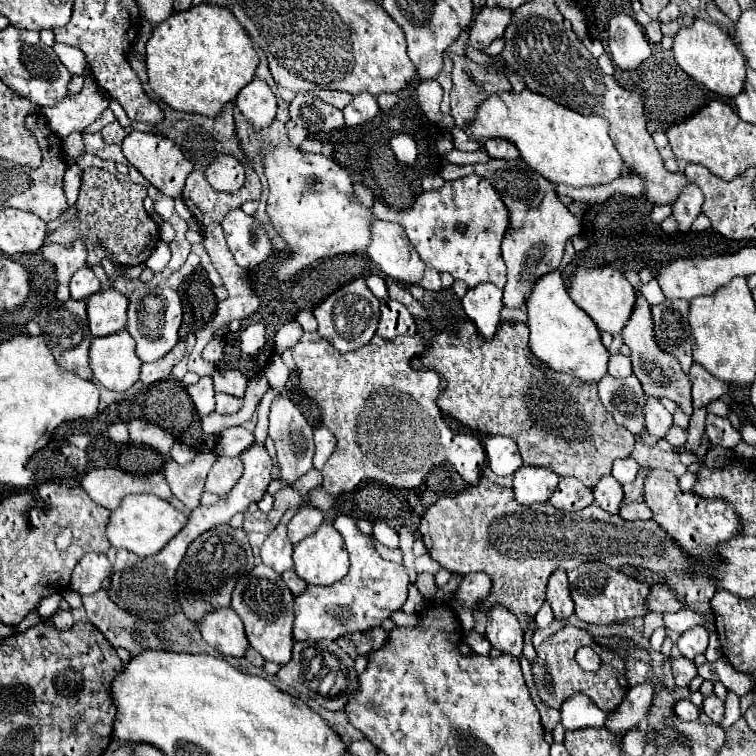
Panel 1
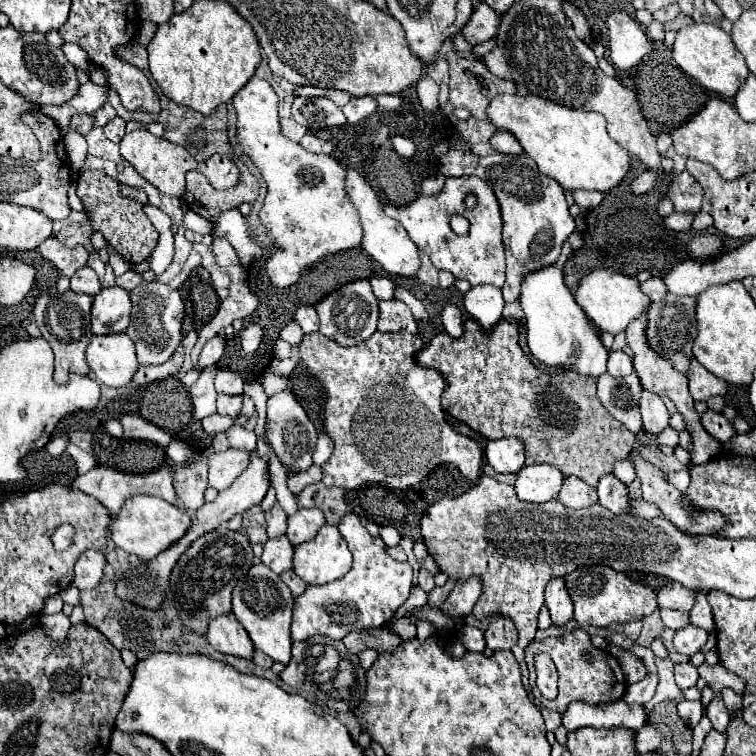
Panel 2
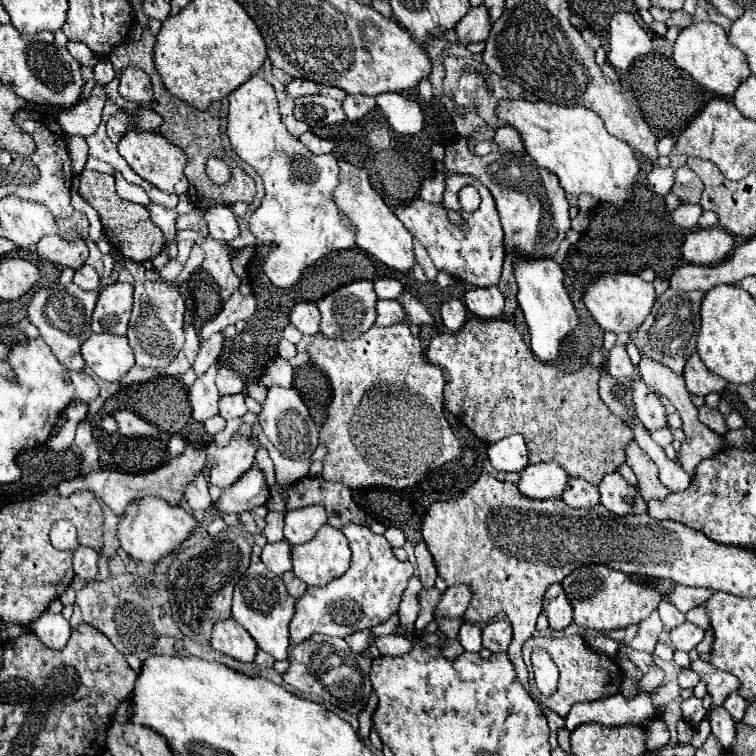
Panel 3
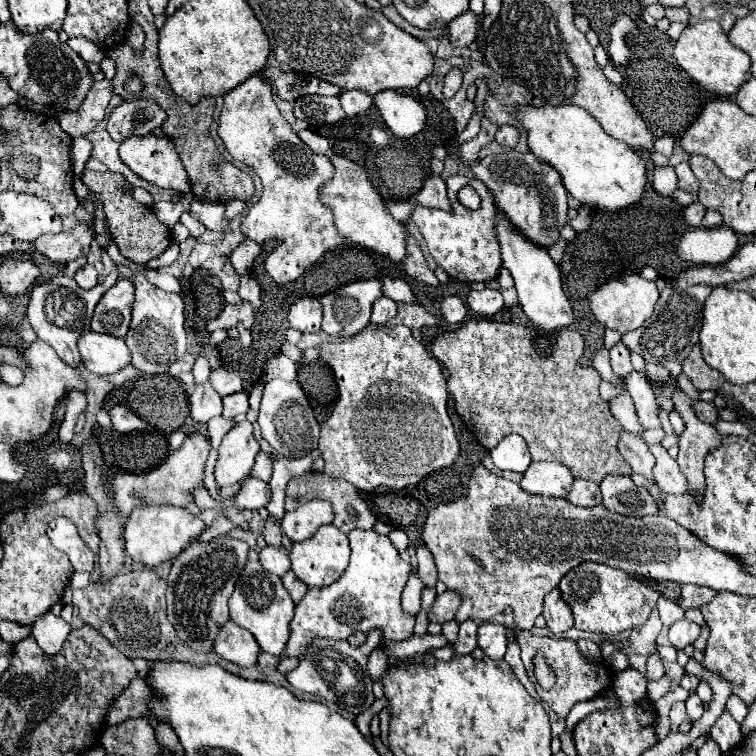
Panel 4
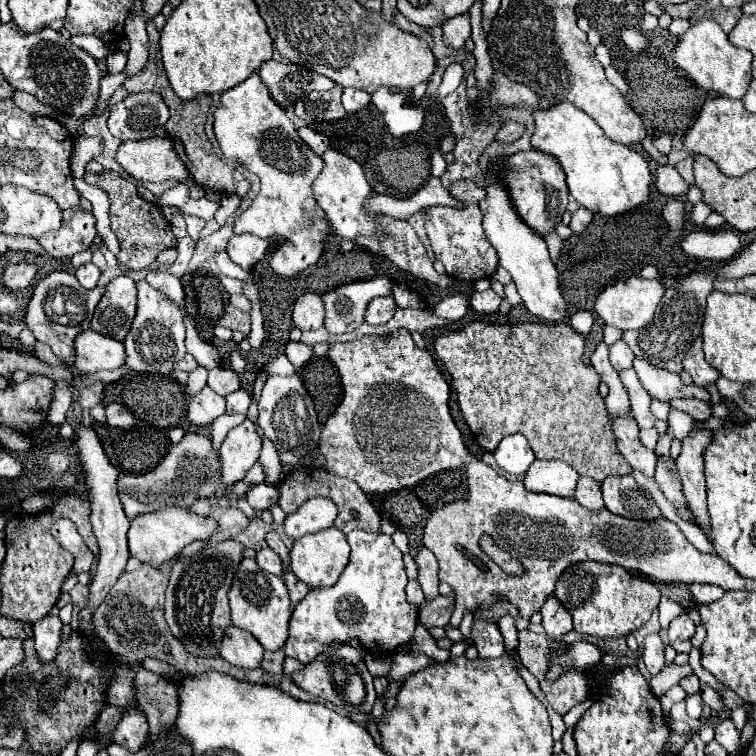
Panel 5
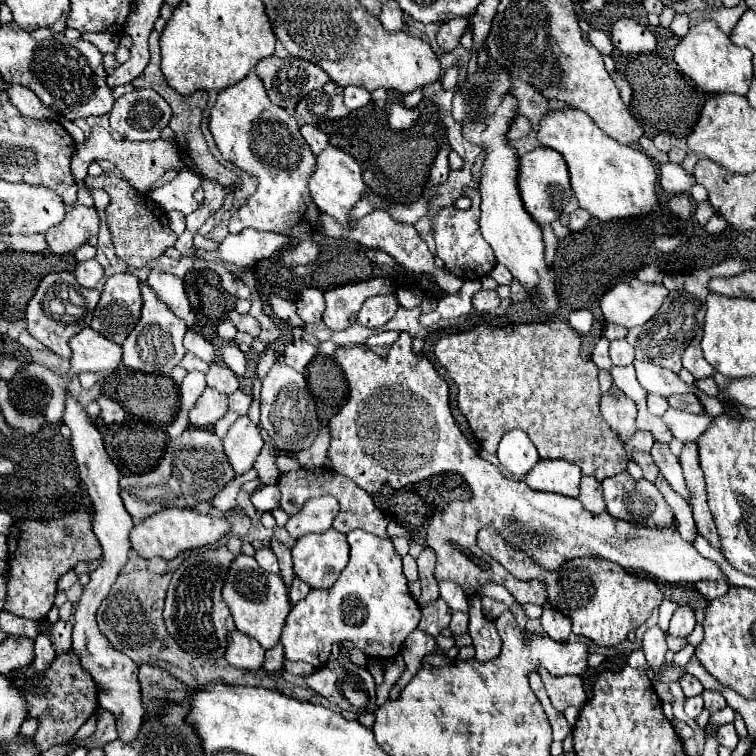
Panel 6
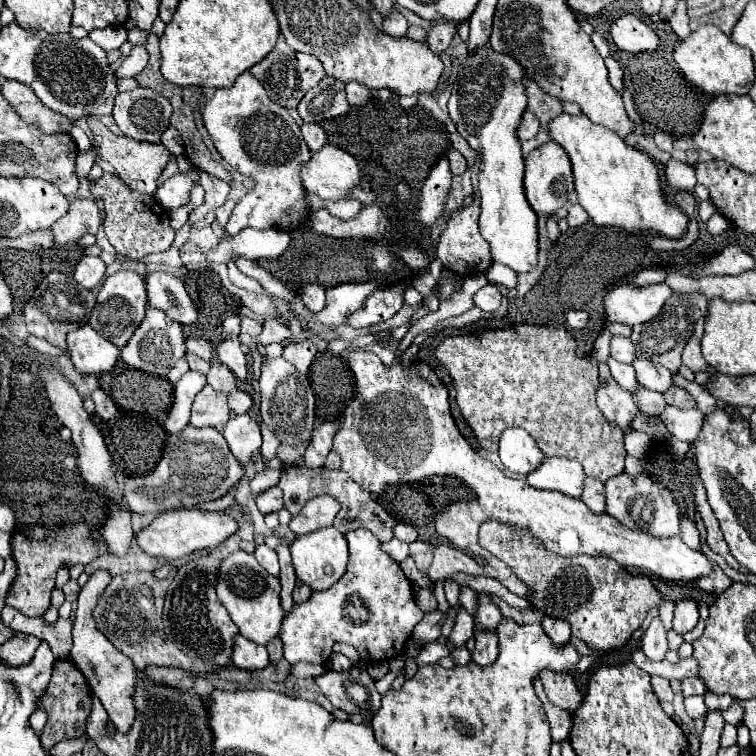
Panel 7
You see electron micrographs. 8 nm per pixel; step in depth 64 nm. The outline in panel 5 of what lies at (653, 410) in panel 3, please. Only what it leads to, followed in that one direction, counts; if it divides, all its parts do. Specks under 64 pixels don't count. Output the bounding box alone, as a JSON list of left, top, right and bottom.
[620,370,658,428]

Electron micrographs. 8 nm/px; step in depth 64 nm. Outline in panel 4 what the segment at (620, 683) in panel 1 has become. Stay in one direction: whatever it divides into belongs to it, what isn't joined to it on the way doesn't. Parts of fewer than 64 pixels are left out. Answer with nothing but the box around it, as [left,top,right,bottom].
[520,632,616,718]

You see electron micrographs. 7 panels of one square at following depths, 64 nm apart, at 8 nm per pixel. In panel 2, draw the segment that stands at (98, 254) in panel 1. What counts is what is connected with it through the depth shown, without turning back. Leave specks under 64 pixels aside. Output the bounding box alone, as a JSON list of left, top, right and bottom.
[56,168,158,264]

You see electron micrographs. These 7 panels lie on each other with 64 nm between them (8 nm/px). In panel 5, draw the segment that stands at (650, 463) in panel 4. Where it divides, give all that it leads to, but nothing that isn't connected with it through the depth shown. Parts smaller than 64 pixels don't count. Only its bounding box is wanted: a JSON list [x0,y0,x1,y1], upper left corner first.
[610,416,656,476]

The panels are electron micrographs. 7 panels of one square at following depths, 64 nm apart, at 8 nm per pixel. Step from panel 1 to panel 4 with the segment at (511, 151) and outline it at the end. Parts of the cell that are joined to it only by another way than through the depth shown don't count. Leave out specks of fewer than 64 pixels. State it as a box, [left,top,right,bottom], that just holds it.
[496,126,520,148]

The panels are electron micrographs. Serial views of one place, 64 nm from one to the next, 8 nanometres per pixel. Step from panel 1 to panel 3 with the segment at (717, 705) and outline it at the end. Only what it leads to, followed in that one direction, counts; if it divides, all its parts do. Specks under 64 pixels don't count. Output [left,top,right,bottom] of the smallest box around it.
[710,706,734,750]

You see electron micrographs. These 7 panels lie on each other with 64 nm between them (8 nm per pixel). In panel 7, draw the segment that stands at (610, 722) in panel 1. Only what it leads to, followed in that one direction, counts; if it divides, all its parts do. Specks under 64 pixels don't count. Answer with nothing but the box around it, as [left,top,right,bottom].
[642,616,668,660]

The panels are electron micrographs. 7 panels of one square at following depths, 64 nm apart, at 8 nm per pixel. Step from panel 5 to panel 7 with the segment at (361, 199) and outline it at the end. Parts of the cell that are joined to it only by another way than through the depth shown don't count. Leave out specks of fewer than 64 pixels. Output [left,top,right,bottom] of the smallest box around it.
[300,144,360,200]

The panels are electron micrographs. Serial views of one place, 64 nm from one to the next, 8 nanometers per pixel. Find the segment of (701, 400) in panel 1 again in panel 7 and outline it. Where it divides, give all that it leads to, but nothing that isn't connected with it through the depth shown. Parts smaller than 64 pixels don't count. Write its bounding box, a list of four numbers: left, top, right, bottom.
[682,320,708,372]

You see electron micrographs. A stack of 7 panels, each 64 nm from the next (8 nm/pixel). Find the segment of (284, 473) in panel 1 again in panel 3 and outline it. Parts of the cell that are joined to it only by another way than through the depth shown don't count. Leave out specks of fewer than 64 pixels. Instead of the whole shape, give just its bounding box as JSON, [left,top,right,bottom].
[260,386,318,542]

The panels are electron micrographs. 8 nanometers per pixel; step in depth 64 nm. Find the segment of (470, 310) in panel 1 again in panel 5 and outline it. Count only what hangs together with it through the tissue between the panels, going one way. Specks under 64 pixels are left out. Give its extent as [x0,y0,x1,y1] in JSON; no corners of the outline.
[470,290,502,314]

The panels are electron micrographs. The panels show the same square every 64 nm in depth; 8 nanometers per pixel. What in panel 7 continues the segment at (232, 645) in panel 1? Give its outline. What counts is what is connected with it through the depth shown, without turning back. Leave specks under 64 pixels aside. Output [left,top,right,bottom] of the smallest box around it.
[232,634,270,670]

